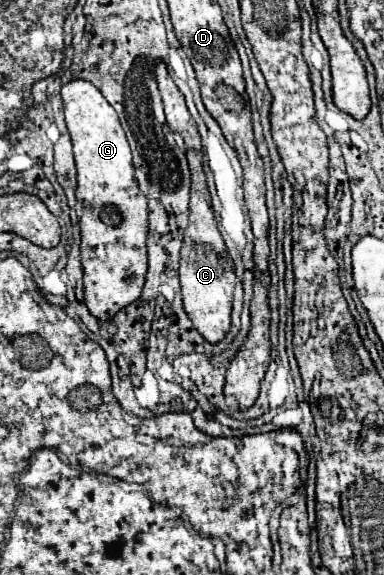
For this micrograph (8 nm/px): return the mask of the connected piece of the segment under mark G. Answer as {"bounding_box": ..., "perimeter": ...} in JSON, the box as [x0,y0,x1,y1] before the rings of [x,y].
{"bounding_box":[62,79,148,321],"perimeter":[[[76,79],[62,85],[62,99],[78,167],[76,199],[84,207],[80,217],[84,303],[94,317],[108,321],[136,301],[144,287],[148,269],[148,201],[134,179],[132,153],[120,119],[98,87]]]}

